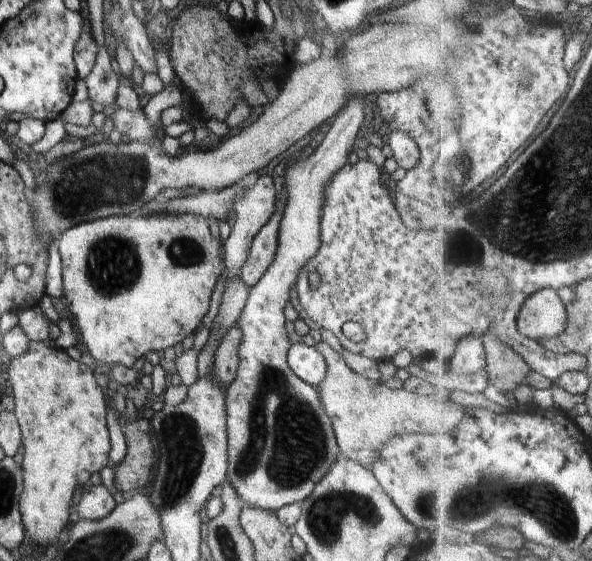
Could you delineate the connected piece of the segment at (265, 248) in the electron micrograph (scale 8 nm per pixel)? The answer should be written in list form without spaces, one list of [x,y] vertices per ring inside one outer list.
[[[284,184],[282,191],[281,204],[275,207],[274,215],[270,217],[270,221],[260,229],[258,235],[254,236],[254,241],[250,245],[248,259],[242,265],[242,269],[240,269],[240,275],[242,275],[240,280],[248,285],[249,288],[256,285],[264,277],[264,274],[268,271],[270,264],[275,258],[279,225],[288,195]]]

